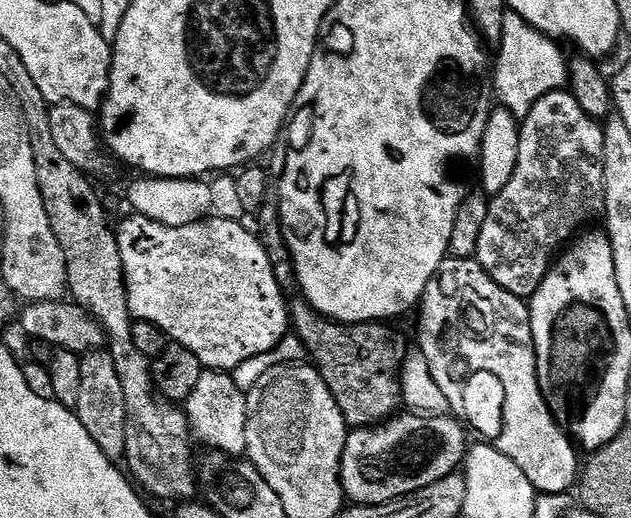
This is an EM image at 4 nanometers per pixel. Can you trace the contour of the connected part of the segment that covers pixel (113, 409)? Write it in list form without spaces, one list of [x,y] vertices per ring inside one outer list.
[[[107,351],[86,352],[80,356],[82,386],[78,393],[76,417],[86,426],[86,434],[98,442],[98,450],[113,462],[124,460],[126,450],[126,398],[122,398],[122,382],[111,355]]]

